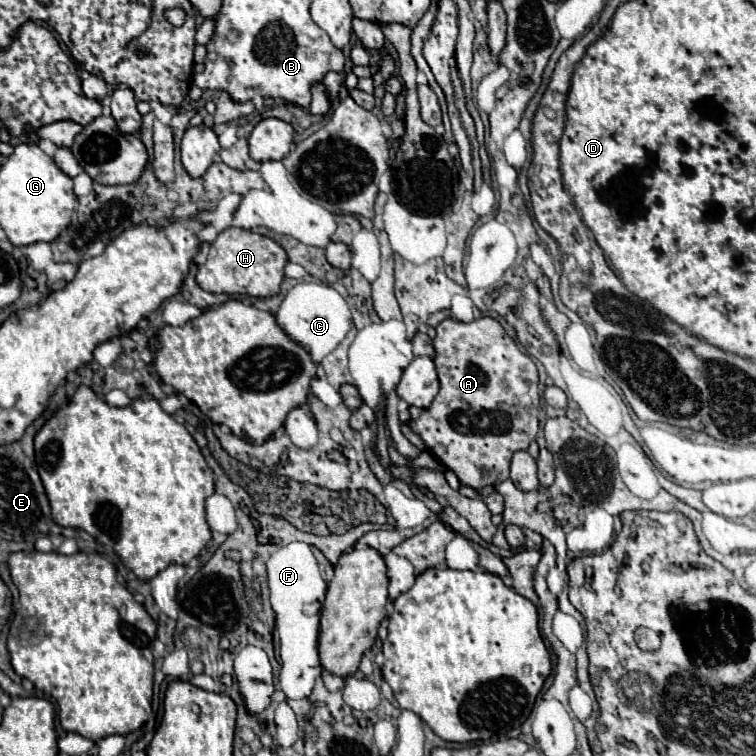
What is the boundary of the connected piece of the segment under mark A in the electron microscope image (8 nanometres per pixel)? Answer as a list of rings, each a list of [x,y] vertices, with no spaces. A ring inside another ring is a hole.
[[[488,315],[474,319],[470,323],[444,319],[436,327],[434,349],[436,349],[434,365],[438,371],[440,391],[430,403],[430,407],[426,407],[418,419],[410,421],[412,431],[424,441],[426,449],[446,469],[456,473],[462,485],[468,485],[474,489],[486,487],[486,485],[498,485],[502,483],[502,479],[508,479],[510,475],[512,483],[518,489],[522,491],[538,489],[540,483],[536,477],[536,461],[526,451],[530,441],[534,441],[538,435],[540,389],[538,389],[538,369],[534,361],[518,349],[516,341],[504,331],[500,321]]]

